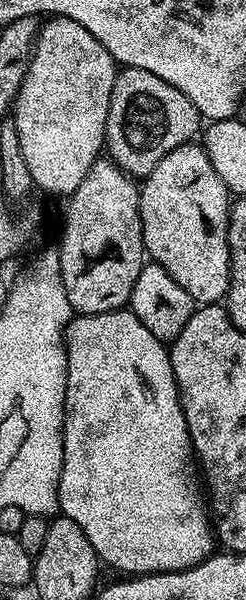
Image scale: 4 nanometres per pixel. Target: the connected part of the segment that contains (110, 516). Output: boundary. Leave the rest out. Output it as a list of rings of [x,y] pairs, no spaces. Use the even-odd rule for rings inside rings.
[[[121,309],[112,312],[100,312],[97,315],[81,315],[77,314],[69,323],[67,329],[64,330],[64,348],[68,354],[68,372],[66,373],[66,401],[64,402],[64,456],[62,457],[62,473],[58,481],[58,501],[60,502],[60,511],[63,518],[74,521],[74,525],[78,525],[78,529],[82,529],[82,533],[86,533],[86,541],[90,541],[90,545],[94,545],[94,553],[97,560],[101,564],[109,563],[116,571],[124,571],[125,576],[139,577],[142,575],[153,575],[154,573],[170,573],[171,571],[185,571],[194,565],[198,565],[202,561],[206,561],[214,554],[214,528],[209,515],[206,510],[206,495],[202,490],[201,480],[198,478],[198,463],[194,458],[192,449],[192,438],[188,432],[186,425],[186,417],[184,410],[180,404],[180,394],[176,388],[174,381],[174,369],[170,365],[170,357],[168,356],[169,348],[166,346],[165,340],[154,337],[154,333],[150,333],[150,329],[146,329],[146,325],[142,325],[142,321],[138,321],[138,317],[130,309]]]

